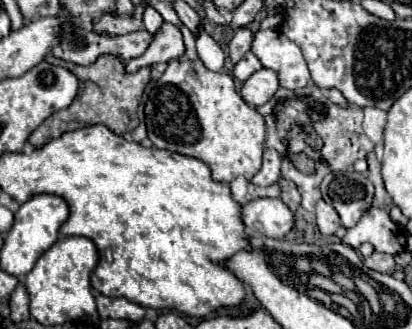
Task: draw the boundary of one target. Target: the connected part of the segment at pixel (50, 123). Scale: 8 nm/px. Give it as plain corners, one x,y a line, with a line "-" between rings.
100,55
92,65
84,67
84,65
76,65
74,67
74,75
80,81
80,91
74,99
74,103
62,111
56,111
54,115
50,115
32,135
30,135
30,143
34,147
42,147
46,141
60,137
68,131
76,131
80,127
88,127
88,125
96,125
102,123
106,125
110,131
114,131
116,135
124,135
130,133
138,127
138,103
140,97
144,93
144,87
150,81
150,67
142,67
136,73
128,73
124,63
116,57
116,55

